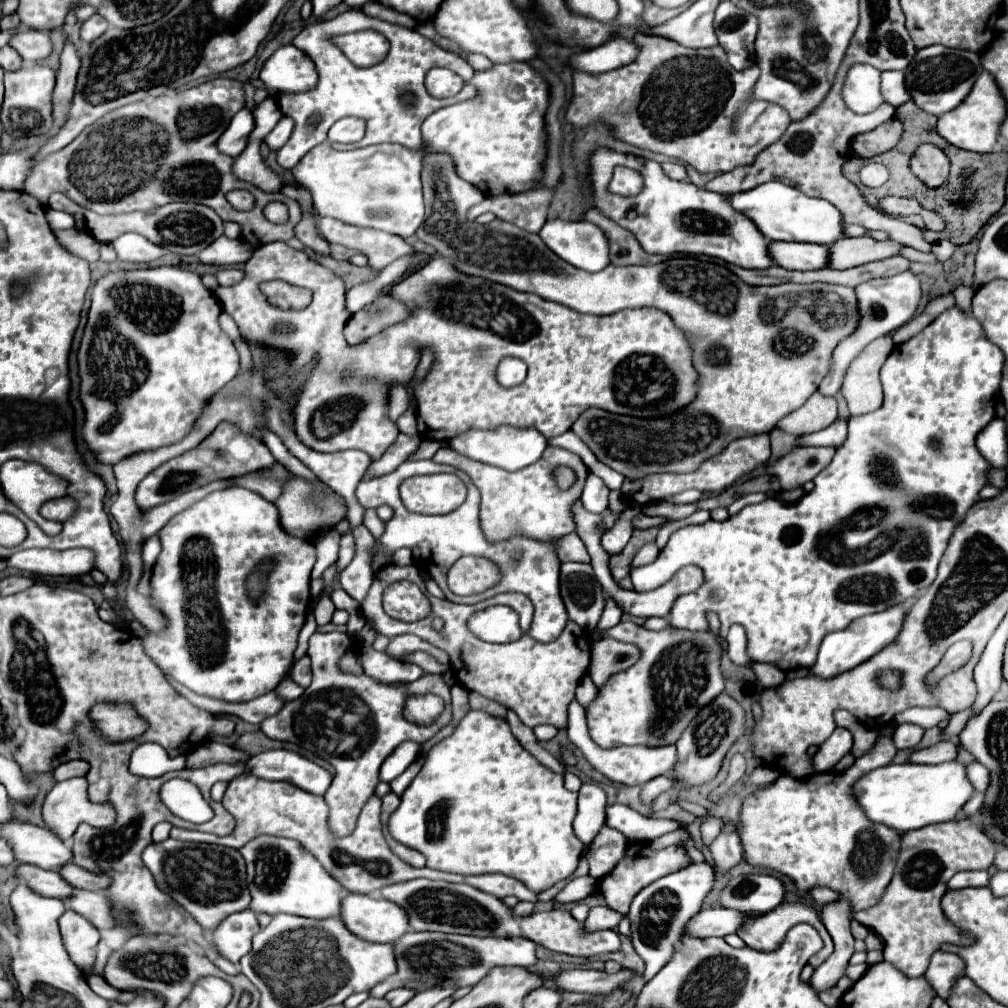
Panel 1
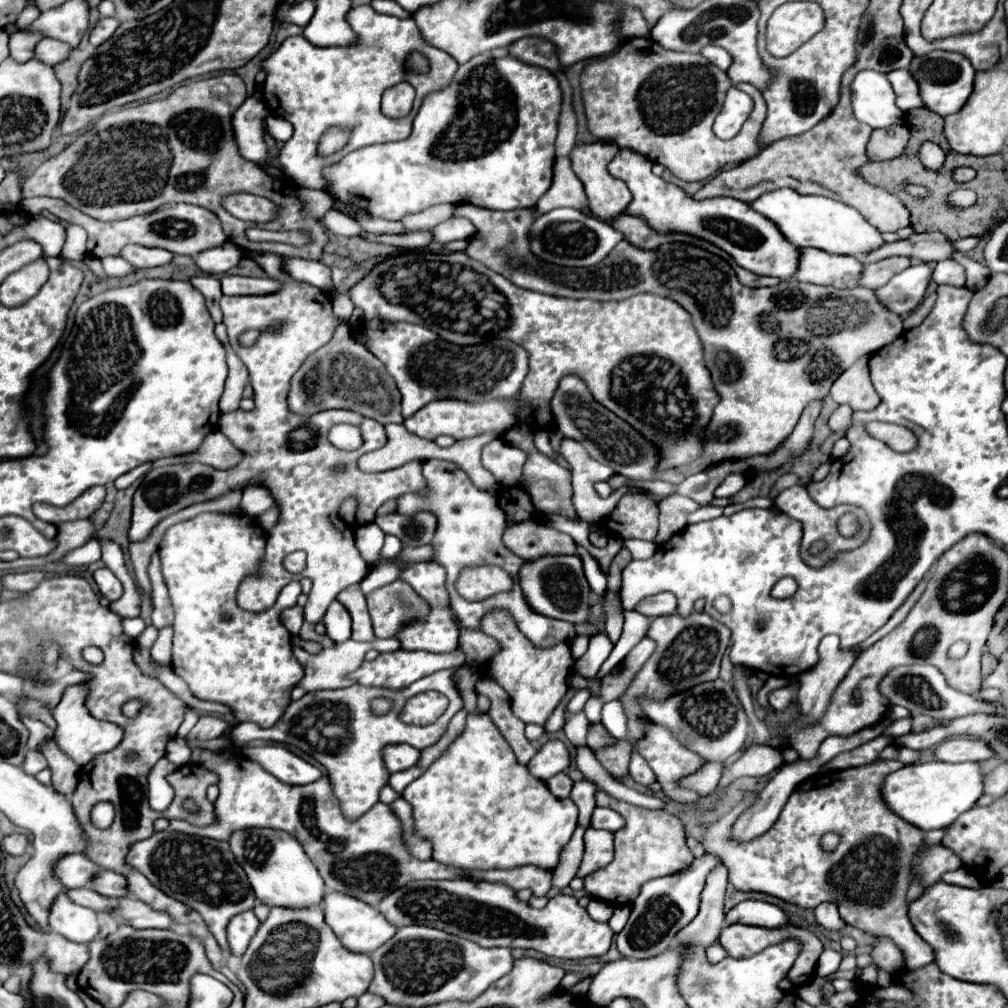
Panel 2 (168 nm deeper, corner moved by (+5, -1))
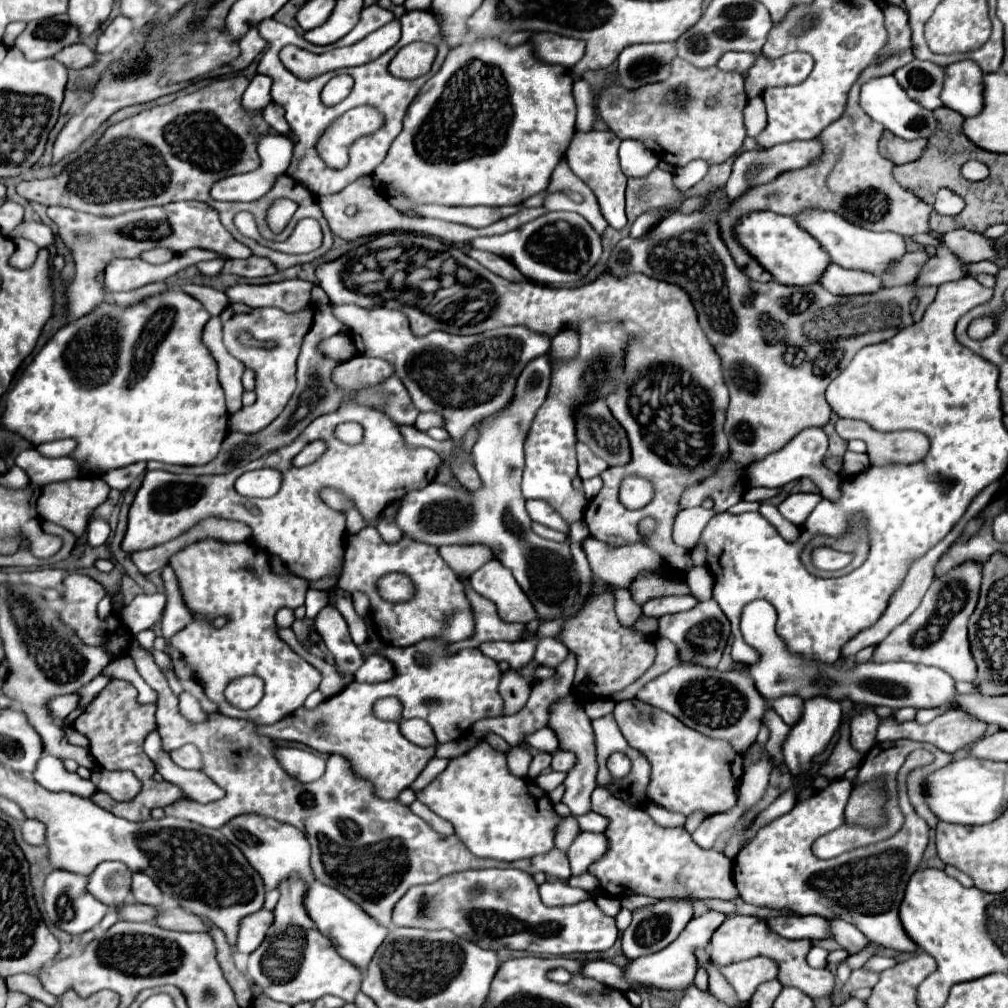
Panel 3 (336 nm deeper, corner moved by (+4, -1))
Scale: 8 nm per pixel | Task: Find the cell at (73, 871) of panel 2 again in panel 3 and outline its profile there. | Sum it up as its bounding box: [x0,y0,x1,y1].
[88,862,132,908]

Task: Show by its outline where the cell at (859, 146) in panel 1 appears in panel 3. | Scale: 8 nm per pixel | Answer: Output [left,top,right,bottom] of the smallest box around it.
[880,132,926,164]

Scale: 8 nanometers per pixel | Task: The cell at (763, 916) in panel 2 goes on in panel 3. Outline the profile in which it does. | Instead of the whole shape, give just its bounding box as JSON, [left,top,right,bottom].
[766,916,834,940]

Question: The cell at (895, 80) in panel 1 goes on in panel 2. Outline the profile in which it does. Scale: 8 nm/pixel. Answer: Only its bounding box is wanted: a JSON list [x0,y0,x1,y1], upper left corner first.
[887,70,923,112]

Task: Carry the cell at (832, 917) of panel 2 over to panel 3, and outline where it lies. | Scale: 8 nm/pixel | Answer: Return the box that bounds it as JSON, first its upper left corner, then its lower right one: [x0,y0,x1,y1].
[832,920,870,954]

